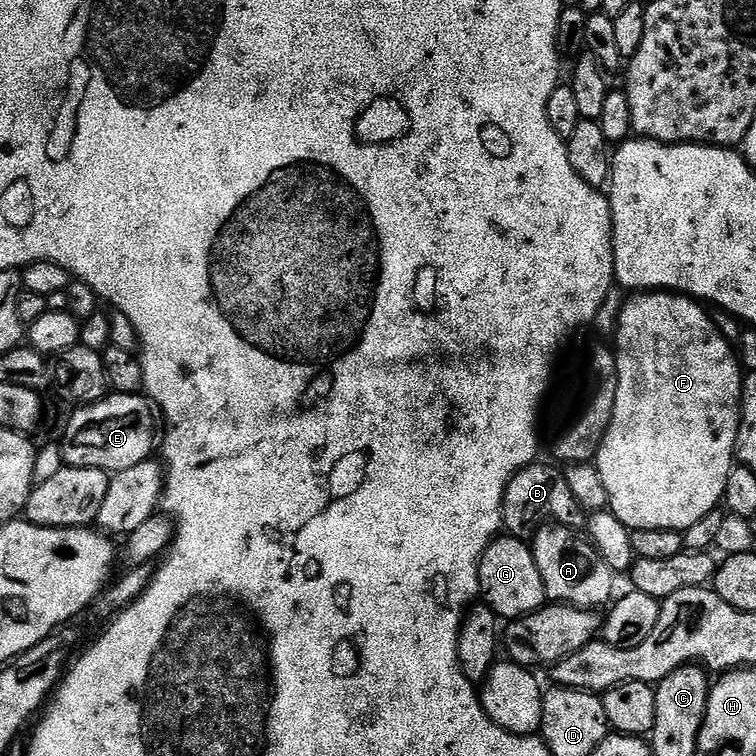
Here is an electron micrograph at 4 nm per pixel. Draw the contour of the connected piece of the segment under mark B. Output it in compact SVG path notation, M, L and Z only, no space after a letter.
M537 462L528 464L510 482L504 491L502 514L503 531L509 536L516 536L525 542L531 541L539 528L545 524L564 524L567 528L583 529L586 524L586 513L578 506L563 471L559 467L551 468L548 464Z

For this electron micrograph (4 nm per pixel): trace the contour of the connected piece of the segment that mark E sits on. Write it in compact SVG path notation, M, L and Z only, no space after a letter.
M130 392L108 394L97 404L86 404L73 412L76 413L64 428L64 440L59 441L67 467L97 468L111 474L130 470L130 466L138 466L138 462L149 459L155 448L157 451L158 416L143 395Z

